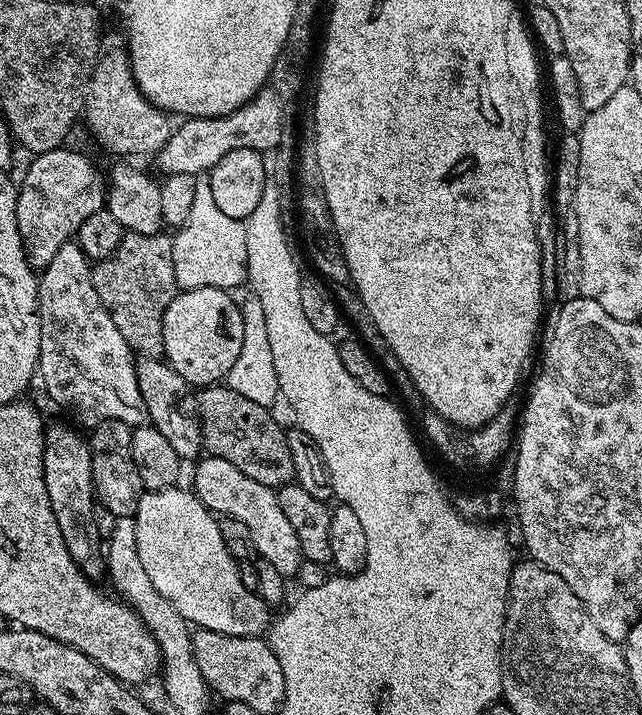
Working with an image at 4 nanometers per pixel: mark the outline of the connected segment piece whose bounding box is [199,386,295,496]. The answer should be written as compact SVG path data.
M227 386L208 388L201 394L199 407L205 409L211 404L214 405L218 418L203 421L203 447L211 455L220 456L232 463L242 474L268 488L277 489L284 496L284 491L279 487L295 477L293 460L288 450L287 433L271 418L267 412L269 409L263 403L247 401Z

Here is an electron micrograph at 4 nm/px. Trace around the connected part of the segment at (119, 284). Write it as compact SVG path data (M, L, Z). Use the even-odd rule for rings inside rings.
M152 234L152 244L120 244L109 258L101 259L95 265L92 284L132 352L145 352L142 354L148 358L157 357L162 350L157 332L164 311L162 302L156 300L173 298L170 290L178 290L176 268L168 268L168 260L164 260L164 240ZM156 252L160 252L160 256L156 256Z

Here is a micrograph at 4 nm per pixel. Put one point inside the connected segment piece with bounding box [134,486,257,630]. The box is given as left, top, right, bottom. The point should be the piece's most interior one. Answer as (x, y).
(181, 547)

